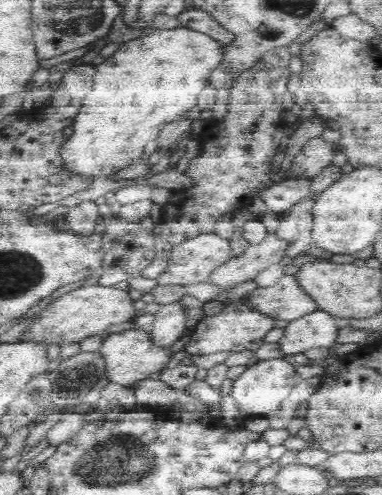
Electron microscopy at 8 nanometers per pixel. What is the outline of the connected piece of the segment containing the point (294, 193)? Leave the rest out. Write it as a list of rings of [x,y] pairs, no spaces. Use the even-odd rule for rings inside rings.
[[[309,179],[283,181],[273,183],[261,193],[260,199],[266,203],[266,210],[279,215],[288,212],[294,205],[308,195]]]

